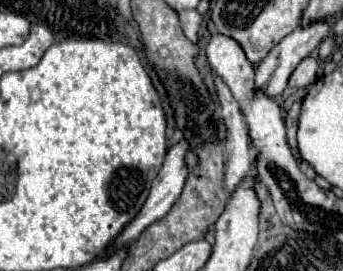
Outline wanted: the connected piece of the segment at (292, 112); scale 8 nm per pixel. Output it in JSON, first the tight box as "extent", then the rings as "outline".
{"extent":[285,102,301,154],"outline":[[[293,102],[293,106],[289,108],[287,112],[287,118],[285,118],[285,126],[287,126],[287,140],[293,148],[293,152],[297,154],[297,142],[295,142],[295,132],[297,132],[297,120],[299,120],[299,110],[301,110],[301,102]]]}

